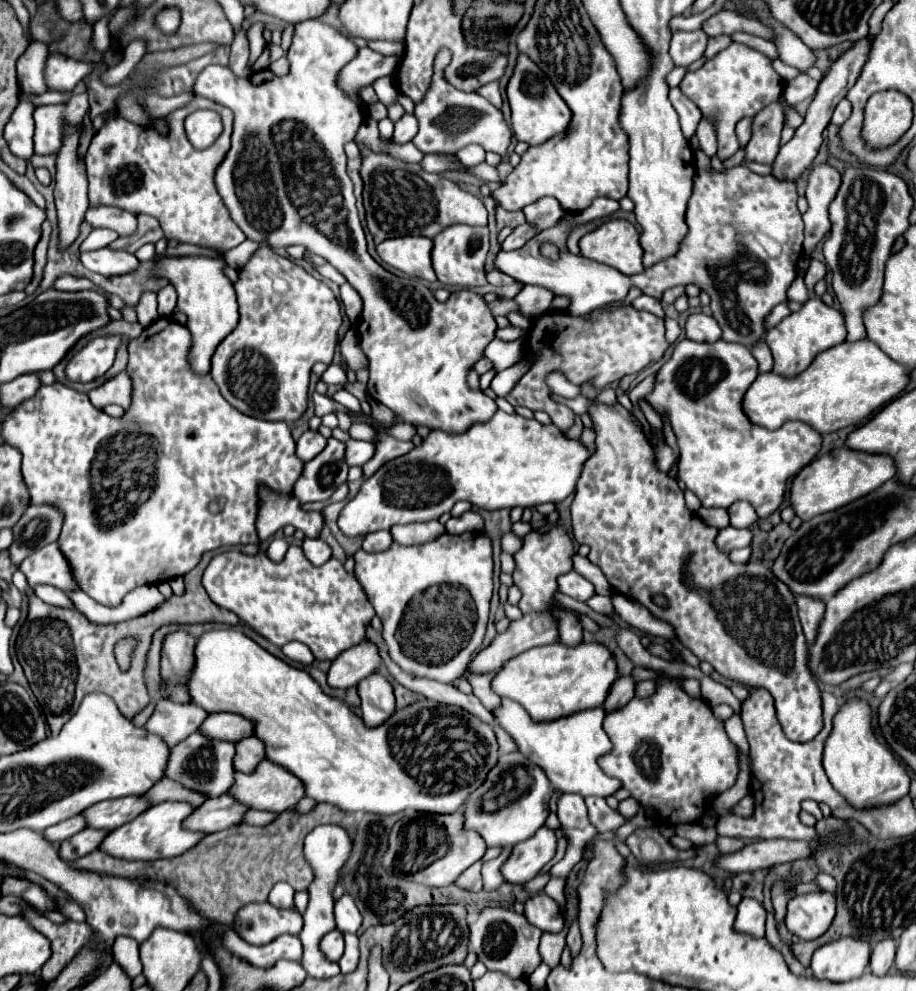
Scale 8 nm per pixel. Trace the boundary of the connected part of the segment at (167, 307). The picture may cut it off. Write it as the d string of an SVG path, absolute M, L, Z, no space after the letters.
M166 284L166 286L158 292L158 314L160 314L162 318L168 318L174 308L176 308L176 294L174 294L172 284Z

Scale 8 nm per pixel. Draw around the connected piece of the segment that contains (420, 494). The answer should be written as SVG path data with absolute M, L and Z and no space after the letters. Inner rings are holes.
M498 410L488 422L474 424L474 426L472 426L470 430L466 430L464 434L446 434L446 432L442 432L442 430L432 430L432 432L428 434L428 438L426 438L420 446L416 446L412 452L408 452L406 456L400 456L400 458L396 458L396 460L386 462L374 476L370 476L370 478L364 480L364 484L362 484L360 492L356 494L356 498L350 500L350 502L344 506L338 522L342 522L340 528L342 528L342 532L344 532L346 536L366 536L366 534L372 534L372 532L378 532L378 530L390 530L390 528L396 526L396 524L438 520L444 512L450 512L452 506L454 506L456 502L460 502L460 500L468 500L470 504L474 504L474 506L478 506L478 508L484 508L484 510L514 508L514 506L522 506L522 508L530 506L530 508L532 508L532 506L544 504L544 502L562 502L566 496L570 496L570 494L576 490L576 480L580 478L580 472L582 472L582 468L584 468L584 460L588 460L588 456L592 456L592 450L590 450L582 440L572 440L572 438L568 438L568 436L562 434L554 424L548 424L548 426L546 426L546 424L540 424L538 420L526 420L526 418L518 416L518 414L506 414L506 412Z

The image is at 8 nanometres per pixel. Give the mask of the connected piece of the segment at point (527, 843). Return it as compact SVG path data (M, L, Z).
M540 826L536 834L514 846L510 858L502 866L502 876L510 884L530 882L556 854L556 832Z

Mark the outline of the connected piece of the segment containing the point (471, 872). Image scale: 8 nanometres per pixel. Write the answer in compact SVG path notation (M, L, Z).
M476 862L476 864L472 864L454 884L458 886L458 888L464 888L464 890L468 890L468 892L480 892L482 890L482 878L480 878L480 866L482 866L482 862Z

